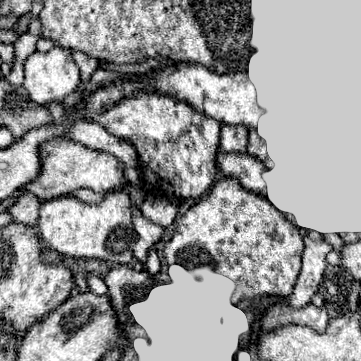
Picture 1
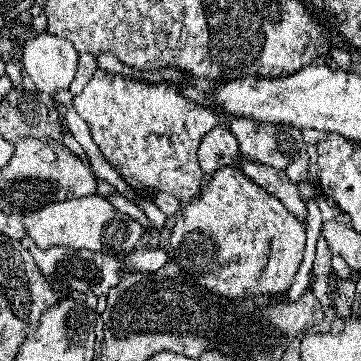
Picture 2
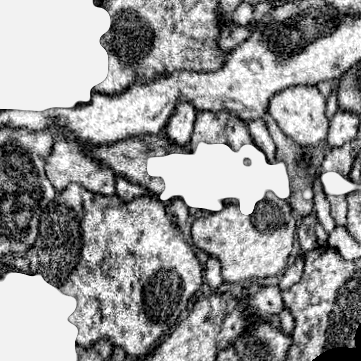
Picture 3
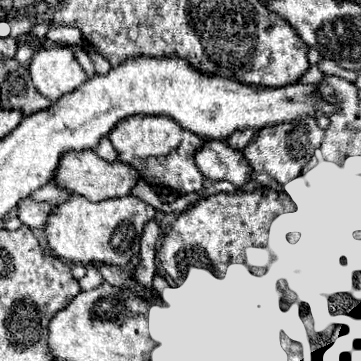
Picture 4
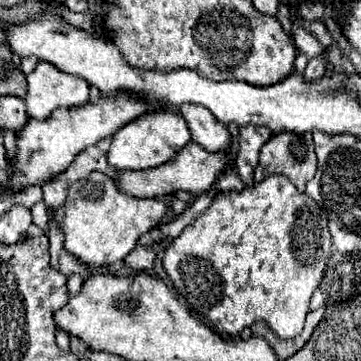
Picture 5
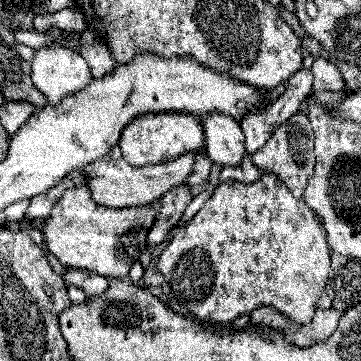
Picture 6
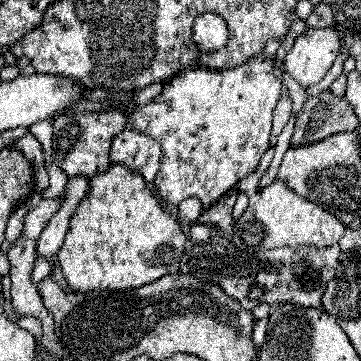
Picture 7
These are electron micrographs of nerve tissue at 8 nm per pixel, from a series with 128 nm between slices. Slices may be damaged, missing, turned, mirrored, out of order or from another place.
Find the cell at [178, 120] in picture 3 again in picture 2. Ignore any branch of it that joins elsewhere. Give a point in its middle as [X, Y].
[275, 181]

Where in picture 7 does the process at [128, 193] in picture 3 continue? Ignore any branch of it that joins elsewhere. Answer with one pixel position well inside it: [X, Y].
[139, 155]

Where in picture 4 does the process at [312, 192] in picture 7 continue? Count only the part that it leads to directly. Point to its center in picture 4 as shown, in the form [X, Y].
[95, 178]

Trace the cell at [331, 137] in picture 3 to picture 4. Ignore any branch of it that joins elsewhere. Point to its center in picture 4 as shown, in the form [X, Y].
[3, 122]

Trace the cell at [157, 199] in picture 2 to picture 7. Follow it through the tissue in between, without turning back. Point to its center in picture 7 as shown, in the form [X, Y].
[189, 209]

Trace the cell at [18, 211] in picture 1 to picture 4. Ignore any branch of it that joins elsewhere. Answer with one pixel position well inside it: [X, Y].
[34, 216]

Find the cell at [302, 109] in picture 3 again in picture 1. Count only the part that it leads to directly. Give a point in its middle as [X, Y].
[51, 77]

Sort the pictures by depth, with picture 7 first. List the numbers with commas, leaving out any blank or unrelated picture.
7, 2, 1, 4, 6, 5, 3

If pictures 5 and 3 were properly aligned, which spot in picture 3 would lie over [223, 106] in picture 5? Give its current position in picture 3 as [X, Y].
[149, 115]

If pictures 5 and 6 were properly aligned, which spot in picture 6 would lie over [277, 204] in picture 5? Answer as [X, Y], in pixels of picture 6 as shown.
[276, 204]

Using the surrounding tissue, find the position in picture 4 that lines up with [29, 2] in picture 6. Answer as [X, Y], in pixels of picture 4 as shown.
[34, 9]

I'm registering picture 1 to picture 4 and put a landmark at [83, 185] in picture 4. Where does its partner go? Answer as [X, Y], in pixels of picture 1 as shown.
[86, 183]

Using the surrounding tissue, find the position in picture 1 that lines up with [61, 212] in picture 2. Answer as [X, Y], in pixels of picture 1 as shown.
[65, 208]

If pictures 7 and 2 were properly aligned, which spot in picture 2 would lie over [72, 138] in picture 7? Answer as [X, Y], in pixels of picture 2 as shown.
[280, 138]

